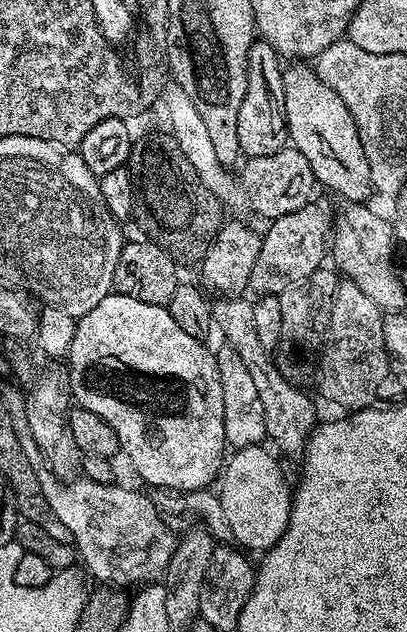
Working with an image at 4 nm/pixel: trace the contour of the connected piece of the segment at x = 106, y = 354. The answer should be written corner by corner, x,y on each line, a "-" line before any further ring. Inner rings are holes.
116,292
99,300
91,312
76,319
76,324
67,355
72,401
80,409
95,412
95,416
103,416
103,420
111,424
115,436
119,436
121,454
129,457
147,487
176,492
210,489
227,461
223,384
219,384
216,353
209,351
202,339
183,332
166,307
143,304
143,300

